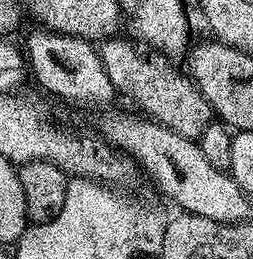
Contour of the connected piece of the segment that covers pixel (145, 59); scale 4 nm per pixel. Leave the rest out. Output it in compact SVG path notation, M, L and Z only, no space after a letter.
M124 37L101 40L100 54L104 73L108 73L108 81L112 81L115 92L119 96L127 95L139 107L135 108L145 118L172 129L172 133L180 133L180 137L197 141L204 133L204 129L208 129L208 125L216 119L204 93L200 93L200 89L189 74L181 75L170 64L173 62L169 58L160 53L141 55L137 49L139 50L133 42Z

